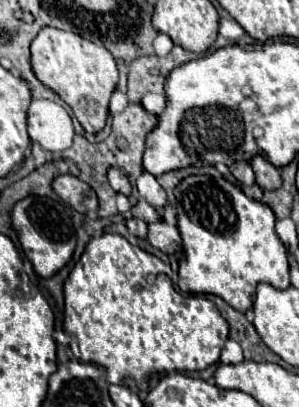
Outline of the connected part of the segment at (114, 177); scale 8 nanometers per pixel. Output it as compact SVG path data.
M111 167L107 177L109 177L109 185L111 185L111 187L113 187L117 193L131 195L131 183L129 183L127 175L125 175L121 169L117 169L117 167Z

